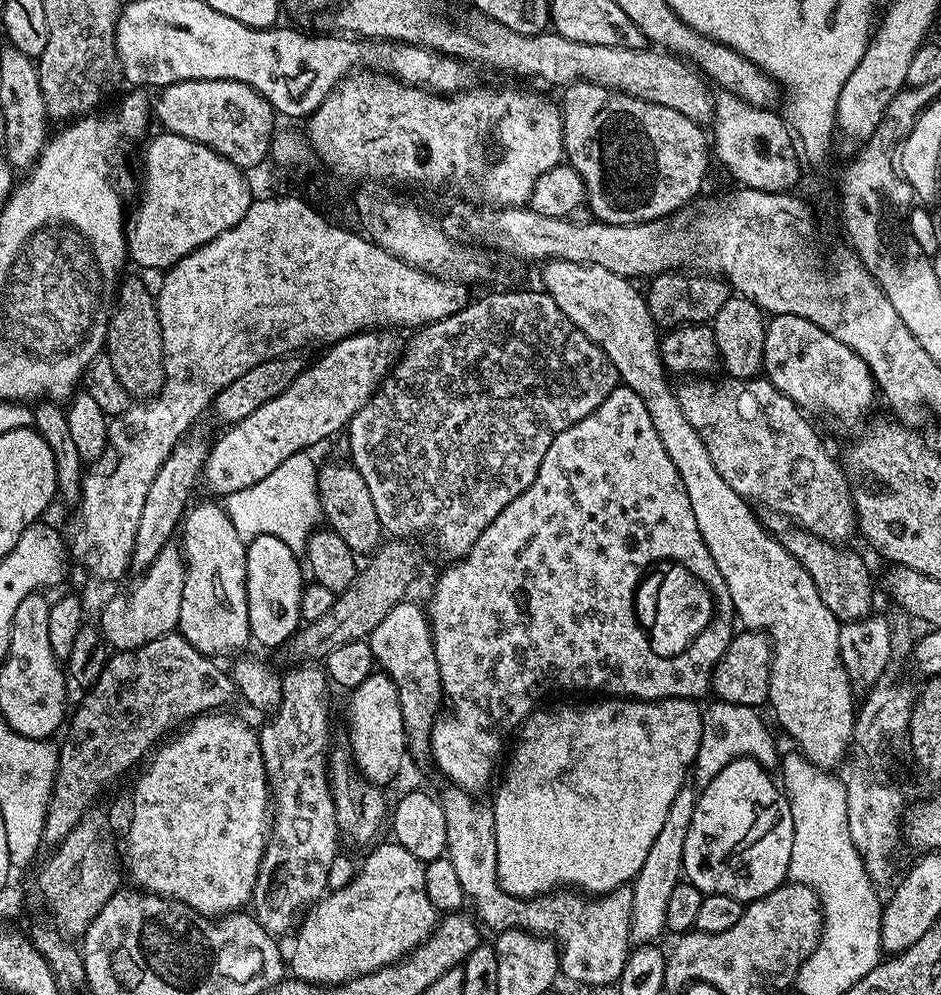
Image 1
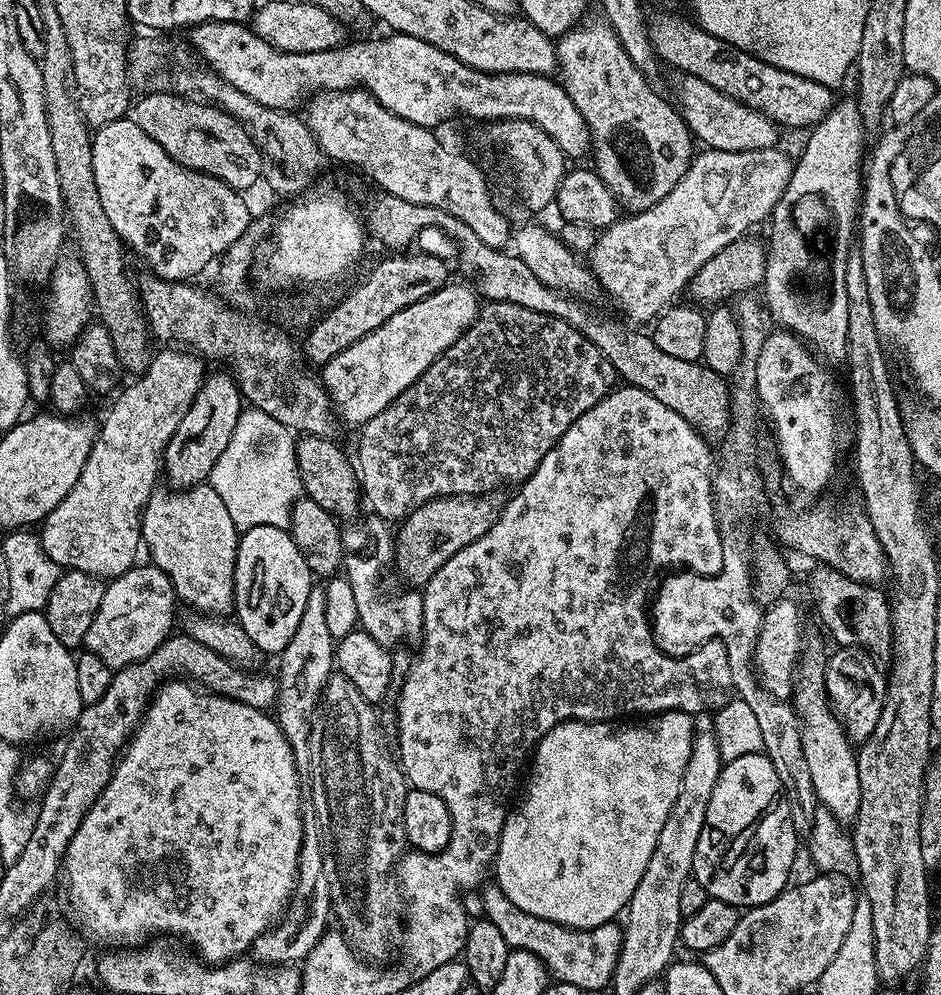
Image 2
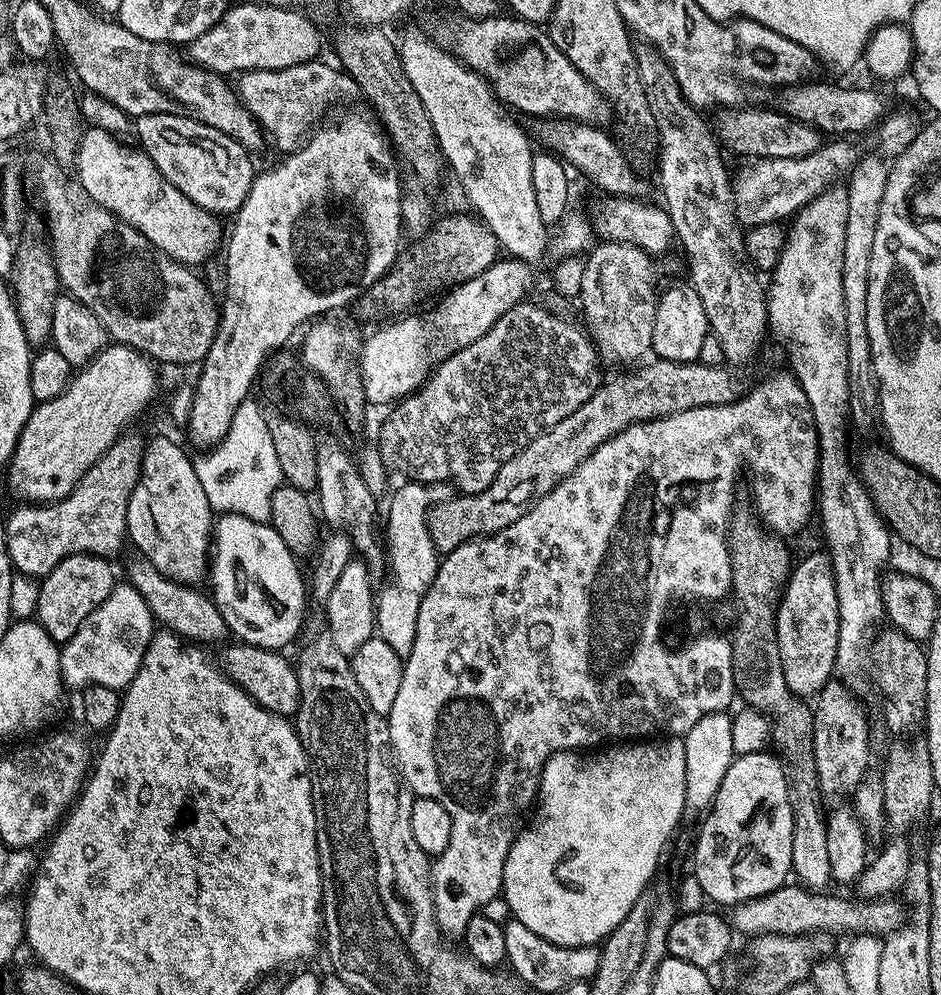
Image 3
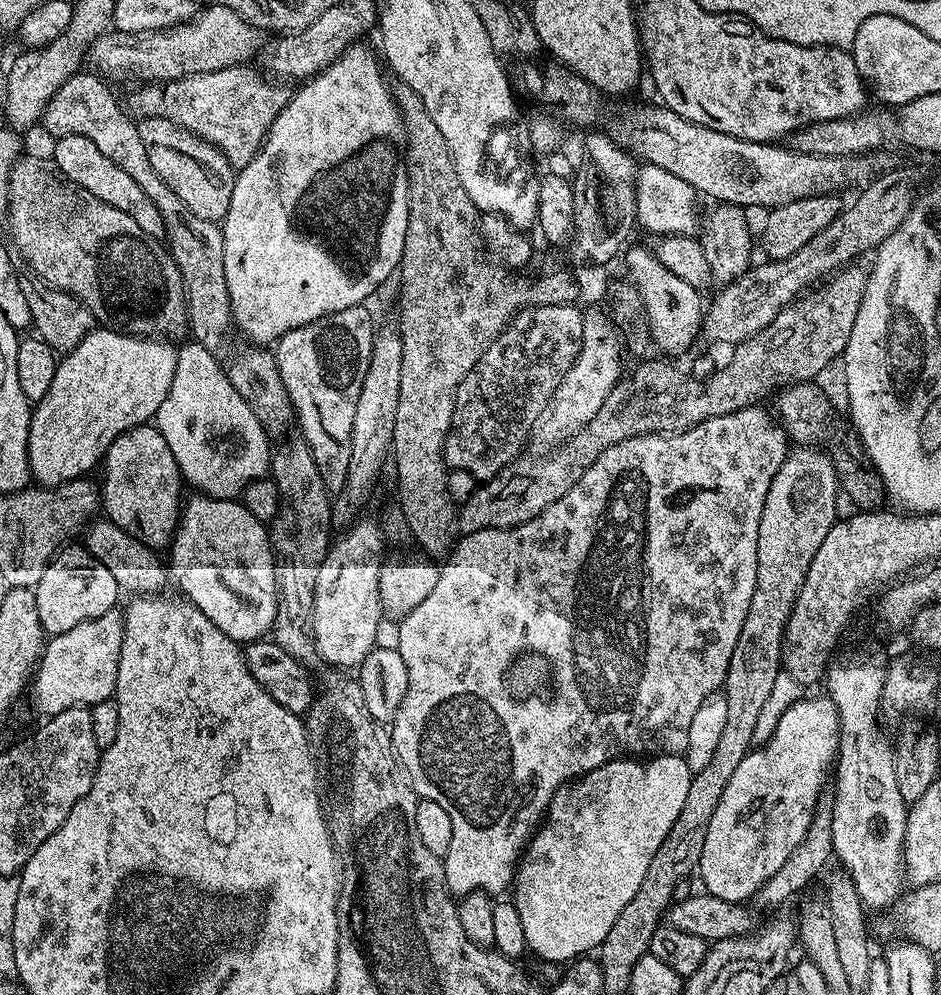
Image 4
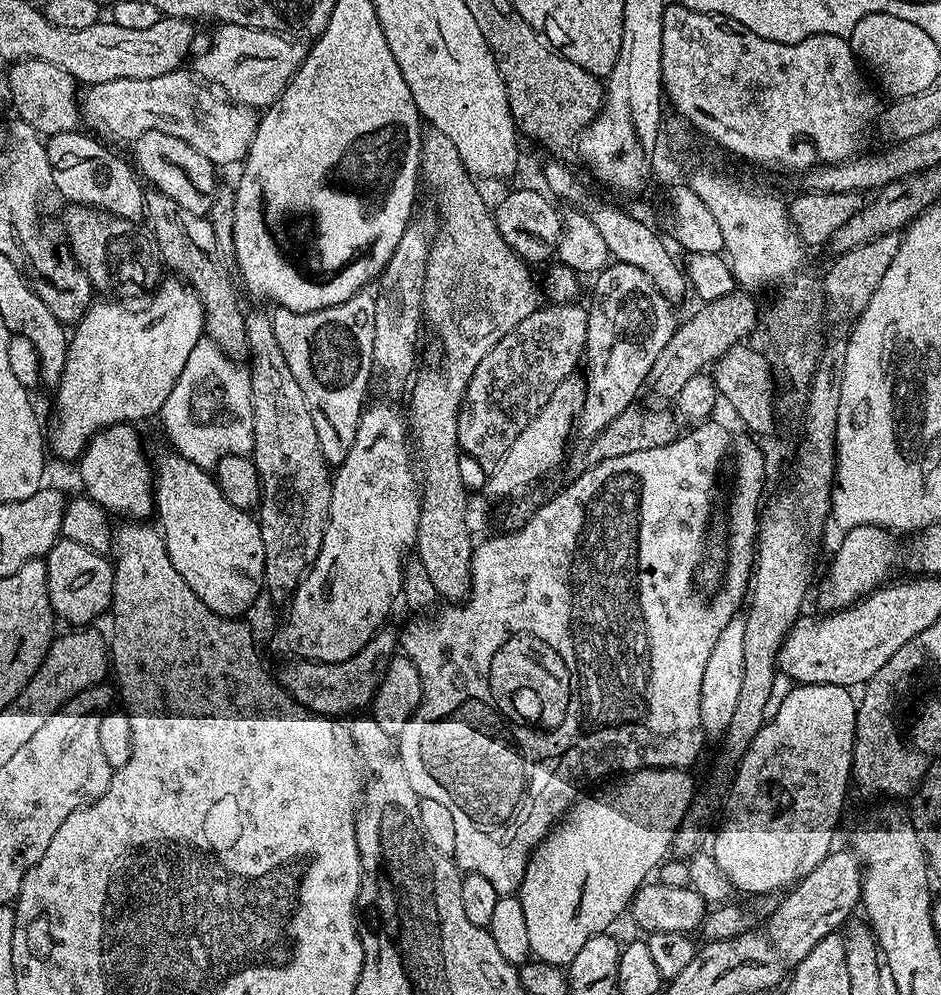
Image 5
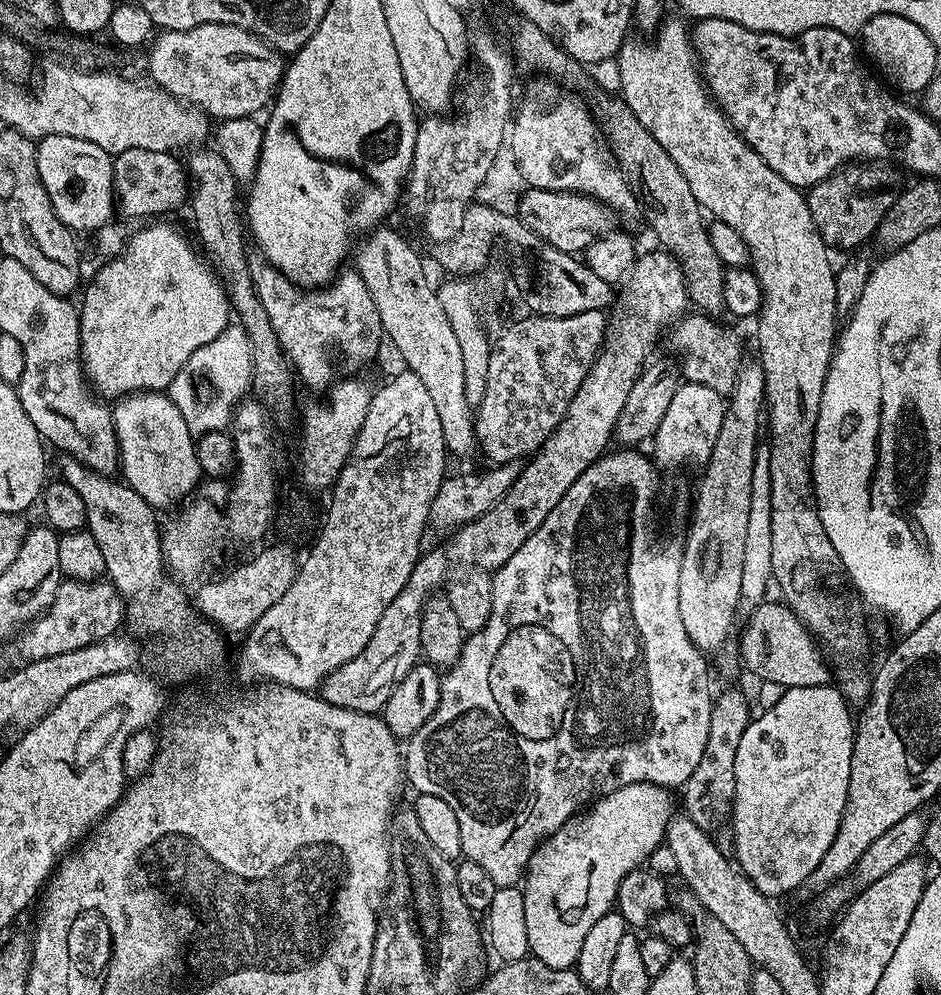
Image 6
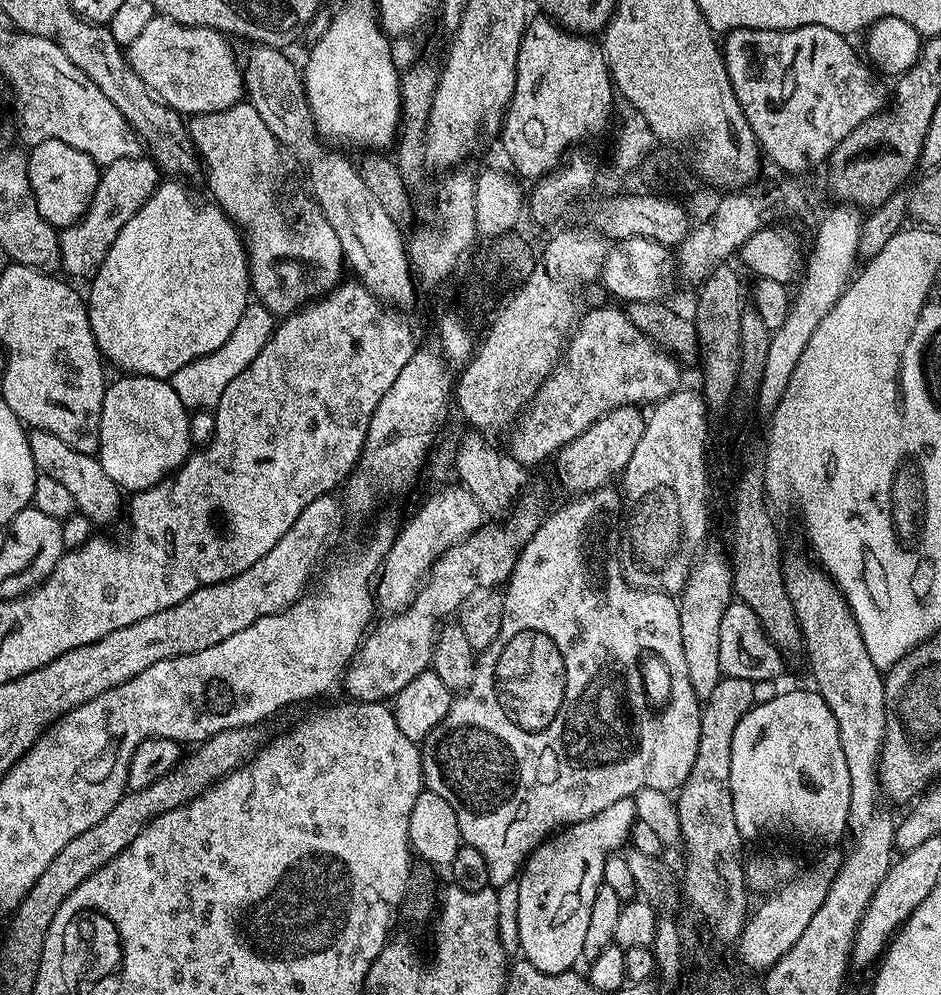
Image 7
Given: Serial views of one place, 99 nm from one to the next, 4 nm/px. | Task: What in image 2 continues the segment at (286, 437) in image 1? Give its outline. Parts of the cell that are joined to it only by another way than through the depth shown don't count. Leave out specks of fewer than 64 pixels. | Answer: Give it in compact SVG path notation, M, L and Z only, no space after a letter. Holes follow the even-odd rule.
M449 283L428 297L404 308L392 318L388 318L376 330L366 334L346 350L342 350L322 367L320 381L331 400L335 415L341 421L344 419L348 424L363 426L366 421L382 413L386 406L390 406L405 390L412 387L437 357L452 346L473 324L479 316L480 298L471 285L464 284Z

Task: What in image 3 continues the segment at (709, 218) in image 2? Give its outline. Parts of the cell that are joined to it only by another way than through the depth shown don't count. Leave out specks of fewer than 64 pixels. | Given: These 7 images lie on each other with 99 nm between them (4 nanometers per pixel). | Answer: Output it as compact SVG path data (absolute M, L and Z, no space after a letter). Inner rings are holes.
M840 140L827 141L813 154L802 158L759 157L751 161L747 170L740 171L733 181L733 192L740 197L737 201L737 219L751 226L779 223L793 217L819 193L841 181L852 170L858 154L852 147L843 144ZM616 241L597 243L587 253L578 303L584 310L585 325L603 361L632 364L651 351L658 299L656 264L648 252Z

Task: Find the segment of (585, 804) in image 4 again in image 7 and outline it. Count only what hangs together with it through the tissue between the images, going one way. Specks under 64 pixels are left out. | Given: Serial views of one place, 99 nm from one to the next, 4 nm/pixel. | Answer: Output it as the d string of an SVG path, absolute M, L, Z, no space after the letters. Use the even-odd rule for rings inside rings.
M635 799L619 800L594 818L559 829L528 855L518 877L518 938L523 959L546 974L562 974L577 967L594 896L604 883L604 864L608 856L629 843L636 821Z

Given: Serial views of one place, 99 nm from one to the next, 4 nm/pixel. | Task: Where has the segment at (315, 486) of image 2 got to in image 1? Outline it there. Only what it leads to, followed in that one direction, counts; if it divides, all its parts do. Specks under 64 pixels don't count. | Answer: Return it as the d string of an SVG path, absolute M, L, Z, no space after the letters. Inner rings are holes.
M351 463L319 465L316 474L316 485L320 495L320 509L323 519L328 520L327 527L350 546L354 554L371 554L382 543L382 529L378 522L378 510L374 510L374 498L370 498L370 490L366 486L366 478L358 474Z

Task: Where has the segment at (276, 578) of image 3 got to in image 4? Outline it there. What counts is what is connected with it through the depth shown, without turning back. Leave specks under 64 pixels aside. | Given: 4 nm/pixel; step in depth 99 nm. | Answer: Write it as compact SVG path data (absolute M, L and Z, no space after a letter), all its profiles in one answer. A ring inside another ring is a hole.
M196 494L192 501L182 508L182 519L177 527L176 535L170 545L170 576L180 583L185 597L222 634L226 634L237 642L259 640L271 629L276 621L280 606L280 594L276 583L276 558L270 543L270 532L259 517L247 508L239 499L217 500L203 494Z

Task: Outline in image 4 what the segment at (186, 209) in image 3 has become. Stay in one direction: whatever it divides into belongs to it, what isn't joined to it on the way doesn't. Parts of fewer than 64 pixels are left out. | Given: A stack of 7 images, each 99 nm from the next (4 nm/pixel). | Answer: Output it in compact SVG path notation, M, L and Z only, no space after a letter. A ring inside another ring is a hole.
M62 136L55 141L55 144L55 167L67 179L73 180L75 184L86 190L90 190L90 194L102 198L102 202L130 214L130 218L134 218L138 222L138 226L142 226L142 230L146 230L146 234L157 238L165 235L164 219L160 216L158 206L146 196L146 190L142 190L138 182L126 173L121 166L116 165L105 154L102 154L90 138Z

